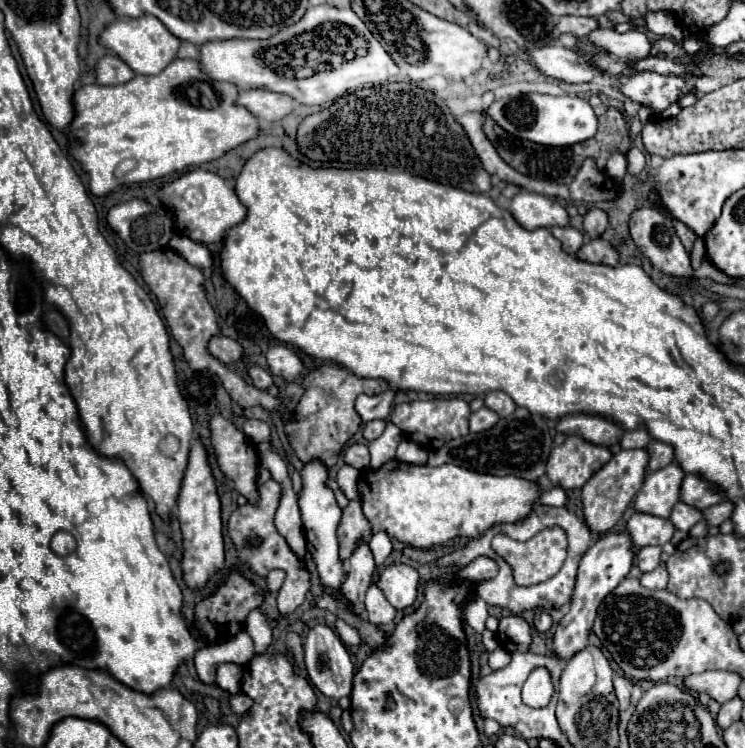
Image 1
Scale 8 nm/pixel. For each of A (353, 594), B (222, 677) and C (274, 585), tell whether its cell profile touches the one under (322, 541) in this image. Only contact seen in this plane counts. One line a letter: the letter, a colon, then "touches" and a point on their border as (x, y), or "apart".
A: touches (343, 584)
B: apart
C: apart

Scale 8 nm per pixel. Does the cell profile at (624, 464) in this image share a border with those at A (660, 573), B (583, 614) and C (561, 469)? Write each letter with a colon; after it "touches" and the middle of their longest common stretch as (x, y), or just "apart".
A: apart
B: touches (604, 535)
C: touches (596, 471)

